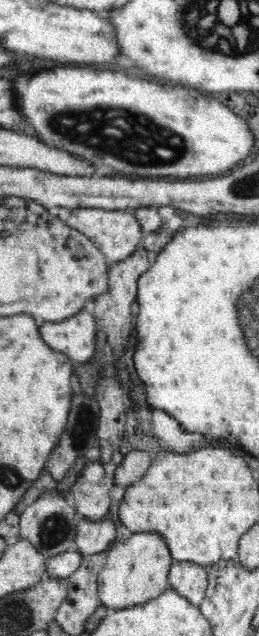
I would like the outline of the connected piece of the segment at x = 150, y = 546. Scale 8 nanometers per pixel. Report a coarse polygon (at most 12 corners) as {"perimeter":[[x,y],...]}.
{"perimeter":[[158,533],[113,543],[96,580],[118,610],[158,598],[173,561]]}

